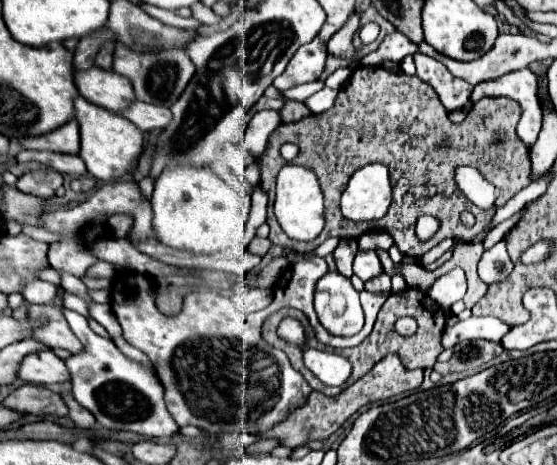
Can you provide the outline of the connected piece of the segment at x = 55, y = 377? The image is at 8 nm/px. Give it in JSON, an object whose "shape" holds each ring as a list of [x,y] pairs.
{"shape":[[[39,349],[31,355],[25,355],[19,363],[17,375],[21,381],[37,385],[63,383],[69,379],[69,371],[63,359],[59,359],[51,349]]]}

